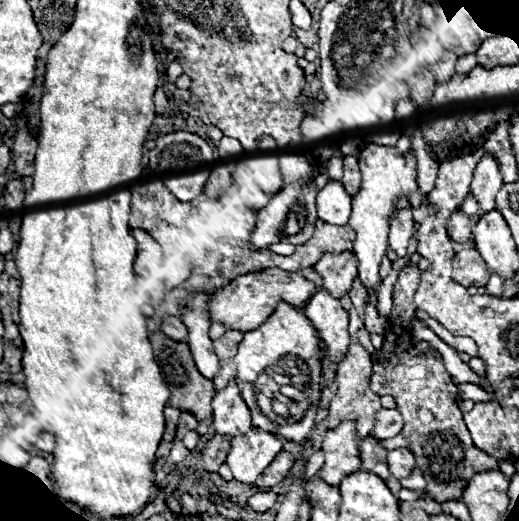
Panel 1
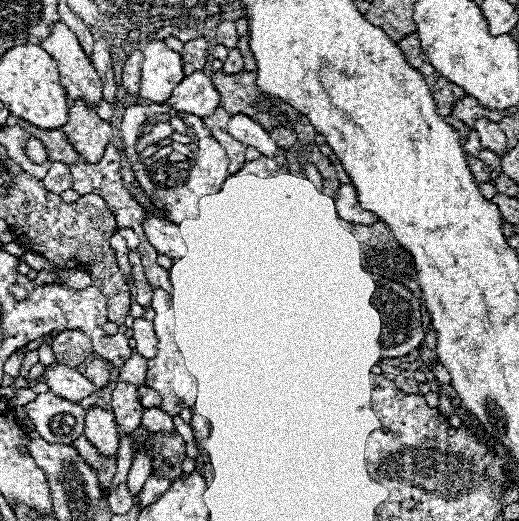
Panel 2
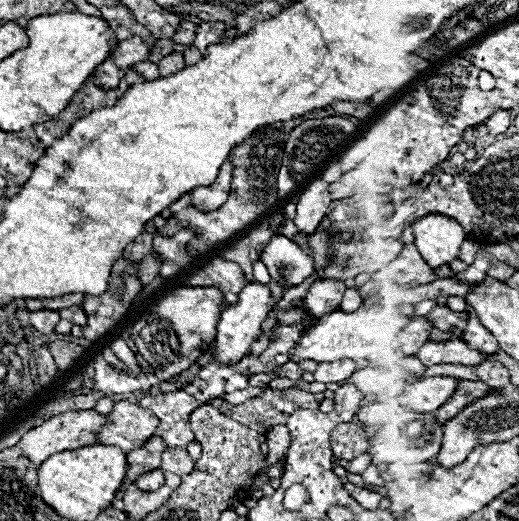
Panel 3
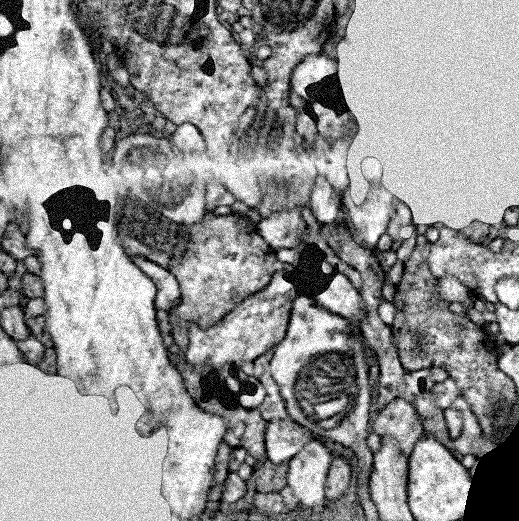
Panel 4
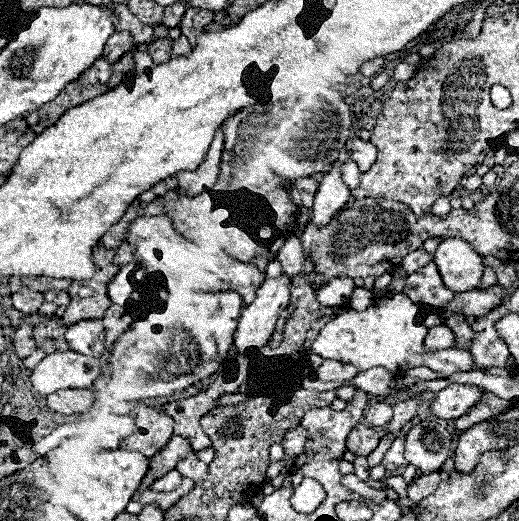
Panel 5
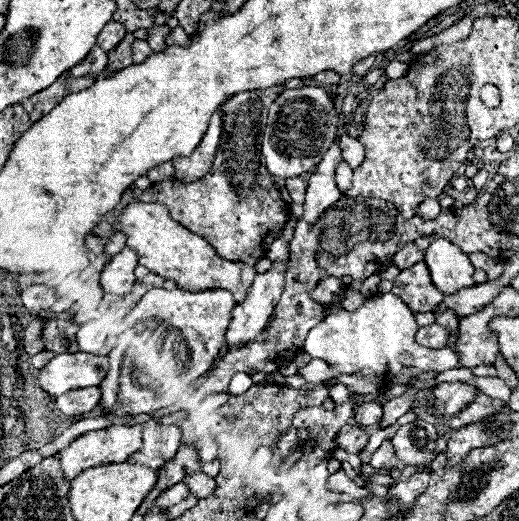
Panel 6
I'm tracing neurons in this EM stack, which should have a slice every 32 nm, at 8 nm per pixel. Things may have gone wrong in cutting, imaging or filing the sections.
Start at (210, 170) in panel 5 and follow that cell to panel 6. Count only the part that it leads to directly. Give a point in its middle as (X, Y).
(188, 169)

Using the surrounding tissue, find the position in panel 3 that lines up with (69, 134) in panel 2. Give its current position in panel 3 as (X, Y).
(129, 445)

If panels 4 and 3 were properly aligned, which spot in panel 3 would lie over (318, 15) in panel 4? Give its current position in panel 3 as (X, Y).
(500, 222)

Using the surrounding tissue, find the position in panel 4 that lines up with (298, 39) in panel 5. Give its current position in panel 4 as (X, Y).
(48, 154)

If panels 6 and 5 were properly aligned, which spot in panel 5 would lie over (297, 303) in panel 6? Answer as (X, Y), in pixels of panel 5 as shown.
(308, 304)

